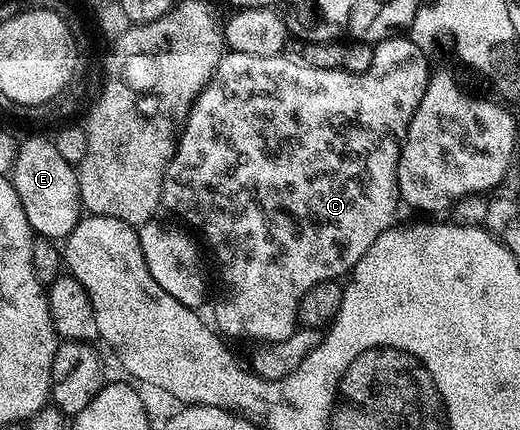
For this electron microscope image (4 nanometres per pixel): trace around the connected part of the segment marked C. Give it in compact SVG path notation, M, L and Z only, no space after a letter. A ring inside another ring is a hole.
M407 36L385 38L374 43L374 48L373 64L369 64L369 68L360 74L350 74L345 68L326 70L307 67L300 60L287 58L288 56L248 56L245 52L227 52L217 64L205 89L191 105L175 144L175 155L171 157L171 163L167 165L163 177L161 206L164 211L172 210L177 217L184 218L192 231L200 230L207 237L207 242L219 261L219 274L223 277L223 299L215 310L214 325L220 335L228 339L252 338L255 344L285 340L297 329L301 296L305 296L305 292L309 292L313 284L342 279L342 274L343 277L350 275L357 260L361 260L361 256L369 252L373 240L377 240L381 232L396 225L395 213L401 207L397 184L399 148L413 120L413 112L417 112L417 104L421 104L421 96L425 96L429 77L429 54L428 51L417 48L417 44L413 44Z

